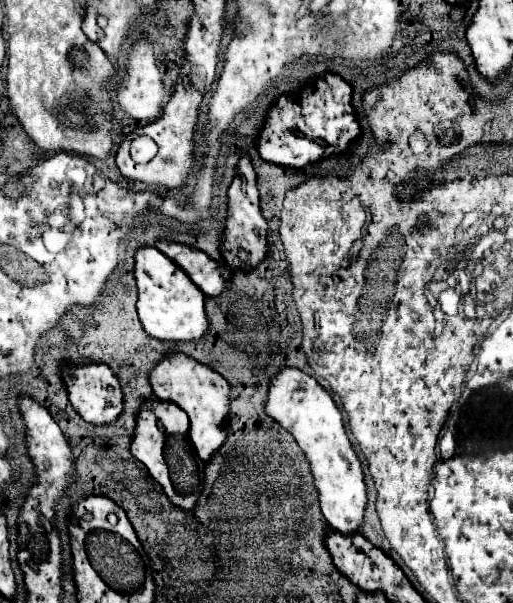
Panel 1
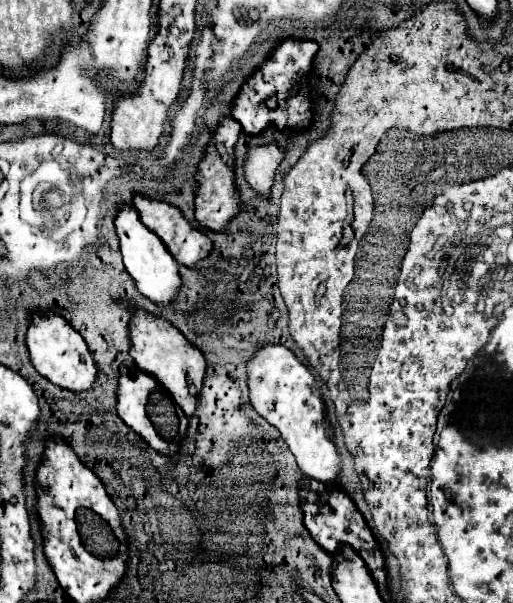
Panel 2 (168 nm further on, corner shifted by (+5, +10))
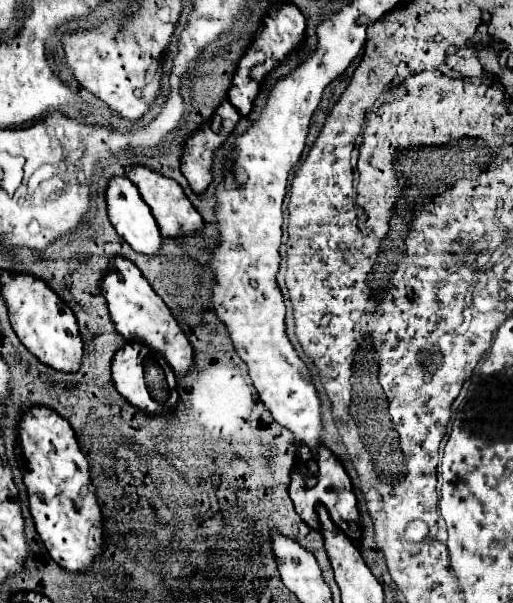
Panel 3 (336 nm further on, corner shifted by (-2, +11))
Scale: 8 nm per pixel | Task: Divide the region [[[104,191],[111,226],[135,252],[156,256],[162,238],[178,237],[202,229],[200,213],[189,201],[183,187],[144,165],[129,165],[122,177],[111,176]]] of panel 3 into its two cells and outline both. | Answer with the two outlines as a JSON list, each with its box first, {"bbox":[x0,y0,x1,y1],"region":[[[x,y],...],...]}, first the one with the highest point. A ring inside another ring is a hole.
[{"bbox":[125,164,203,238],"region":[[[140,164],[129,165],[125,169],[125,176],[135,184],[143,201],[149,206],[154,221],[157,221],[162,238],[178,237],[180,234],[188,234],[202,229],[203,221],[200,213],[195,210],[183,187],[177,181],[164,177],[150,167]]]},{"bbox":[104,175,162,256],"region":[[[125,175],[111,176],[108,180],[104,196],[111,226],[135,252],[142,253],[144,256],[156,256],[162,244],[162,236],[157,221],[154,221],[153,214],[147,203],[143,201],[139,190]]]}]

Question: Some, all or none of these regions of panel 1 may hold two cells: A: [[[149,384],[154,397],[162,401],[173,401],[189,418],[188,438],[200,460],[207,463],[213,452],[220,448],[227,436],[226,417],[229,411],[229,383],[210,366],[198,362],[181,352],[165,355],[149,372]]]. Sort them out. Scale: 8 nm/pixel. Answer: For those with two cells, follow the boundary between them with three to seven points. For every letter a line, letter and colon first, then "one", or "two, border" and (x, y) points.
A: one

